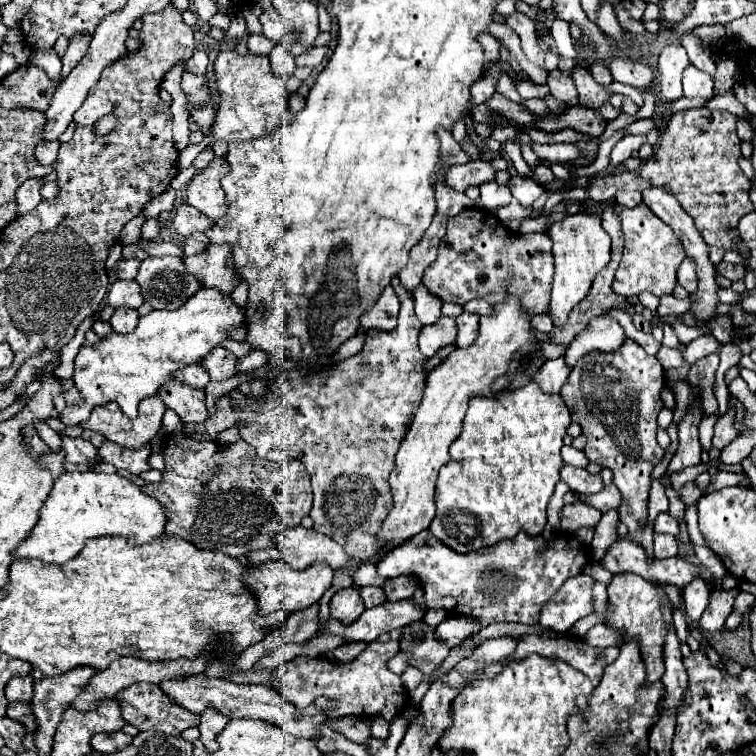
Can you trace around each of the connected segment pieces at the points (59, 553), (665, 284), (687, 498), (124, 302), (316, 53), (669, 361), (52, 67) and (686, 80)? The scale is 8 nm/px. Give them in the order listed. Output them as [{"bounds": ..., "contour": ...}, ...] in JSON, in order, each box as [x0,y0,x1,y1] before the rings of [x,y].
[{"bounds":[15,470,165,564],"contour":[[[93,470],[67,472],[53,484],[53,492],[41,508],[37,528],[33,528],[33,536],[17,548],[15,558],[39,558],[47,564],[65,564],[81,552],[83,542],[89,538],[121,536],[131,546],[143,546],[165,536],[165,524],[165,506],[147,496],[129,478]]]},{"bounds":[613,204,685,296],"contour":[[[639,204],[635,208],[625,208],[627,214],[621,216],[623,220],[623,234],[625,234],[625,248],[623,248],[623,258],[621,264],[615,272],[613,280],[613,292],[621,296],[637,296],[641,292],[651,292],[655,296],[665,296],[671,294],[675,284],[677,284],[677,268],[685,258],[685,248],[681,240],[677,240],[677,234],[645,204]]]},{"bounds":[679,481,702,506],"contour":[[[695,481],[688,482],[679,492],[681,500],[683,503],[688,506],[692,504],[696,504],[699,498],[702,496],[701,491],[697,487]]]},{"bounds":[107,280,143,308],"contour":[[[115,280],[111,290],[107,292],[107,304],[113,308],[139,308],[143,304],[143,296],[139,284],[135,280]]]},{"bounds":[295,46,327,68],"contour":[[[313,46],[313,48],[309,48],[305,54],[297,56],[297,58],[295,58],[295,64],[297,64],[297,66],[311,66],[311,68],[313,68],[313,66],[317,66],[317,64],[323,62],[325,52],[327,52],[325,46]]]},{"bounds":[657,346,685,370],"contour":[[[665,346],[659,350],[657,360],[661,362],[661,366],[665,370],[679,370],[683,366],[683,362],[685,362],[679,350],[671,350],[671,348],[665,348]]]},{"bounds":[29,50,61,84],"contour":[[[33,50],[29,64],[45,70],[45,74],[51,80],[57,80],[57,84],[61,82],[61,76],[59,76],[61,74],[61,58],[57,56],[55,50]]]},{"bounds":[683,64,713,98],"contour":[[[693,64],[683,72],[683,92],[687,98],[711,98],[713,80],[709,74],[697,70]]]}]

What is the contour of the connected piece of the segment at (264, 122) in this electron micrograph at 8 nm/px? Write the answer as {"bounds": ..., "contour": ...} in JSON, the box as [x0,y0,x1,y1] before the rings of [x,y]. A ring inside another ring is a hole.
{"bounds":[213,50,293,142],"contour":[[[221,50],[215,60],[217,92],[221,94],[213,138],[225,142],[259,138],[281,124],[289,124],[293,114],[287,108],[285,82],[273,74],[267,56],[239,56],[235,50]]]}

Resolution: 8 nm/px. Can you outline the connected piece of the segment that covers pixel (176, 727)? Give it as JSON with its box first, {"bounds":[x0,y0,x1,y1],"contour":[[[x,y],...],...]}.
{"bounds":[117,684,199,736],"contour":[[[133,684],[125,688],[125,692],[117,696],[117,700],[121,702],[121,714],[125,716],[125,720],[137,726],[139,730],[161,730],[171,736],[181,736],[185,728],[199,726],[199,716],[175,704],[169,696],[163,694],[163,690],[157,684]]]}

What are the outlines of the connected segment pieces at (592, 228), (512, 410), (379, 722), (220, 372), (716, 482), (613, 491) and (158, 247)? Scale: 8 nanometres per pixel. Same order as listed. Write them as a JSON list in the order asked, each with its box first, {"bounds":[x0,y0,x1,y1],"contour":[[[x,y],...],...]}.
[{"bounds":[549,214,611,326],"contour":[[[573,214],[561,222],[555,222],[549,230],[553,240],[553,258],[555,258],[555,276],[549,302],[549,316],[555,326],[563,326],[571,310],[589,294],[595,276],[611,260],[611,238],[601,228],[601,218],[597,214]]]},{"bounds":[429,384,571,554],"contour":[[[527,384],[525,388],[519,388],[517,392],[511,392],[511,394],[499,396],[499,398],[483,398],[483,396],[473,398],[469,402],[469,410],[467,410],[467,416],[463,420],[463,432],[451,444],[451,462],[447,466],[443,466],[441,472],[439,472],[437,492],[435,492],[437,514],[435,514],[435,518],[433,518],[431,526],[429,526],[433,536],[437,540],[441,540],[445,546],[449,546],[451,550],[459,552],[459,554],[467,554],[467,552],[475,552],[475,550],[493,546],[493,544],[497,544],[503,538],[513,538],[519,530],[525,530],[527,536],[539,536],[543,532],[545,524],[547,524],[547,504],[549,504],[549,498],[553,496],[555,484],[559,482],[559,470],[563,466],[563,460],[561,460],[561,454],[559,454],[559,450],[563,446],[561,438],[565,436],[569,424],[571,424],[571,414],[565,408],[565,402],[561,400],[561,396],[545,396],[545,392],[541,392],[541,388],[537,384]]]},{"bounds":[371,716,389,740],"contour":[[[375,716],[373,724],[371,724],[371,736],[385,740],[389,736],[389,722],[385,722],[381,716]]]},{"bounds":[201,348,237,382],"contour":[[[215,348],[213,352],[209,352],[209,356],[201,360],[201,366],[209,372],[211,380],[217,382],[237,376],[237,356],[229,354],[225,348]]]},{"bounds":[707,472,745,492],"contour":[[[717,472],[711,478],[711,484],[707,488],[707,492],[715,492],[721,488],[731,488],[731,486],[741,486],[741,482],[745,480],[743,474],[735,474],[735,472]]]},{"bounds":[587,486,621,512],"contour":[[[605,486],[601,492],[597,494],[587,494],[587,504],[595,506],[597,510],[601,512],[607,512],[607,510],[617,510],[619,504],[621,504],[621,492],[615,488],[615,486]]]},{"bounds":[137,240,183,256],"contour":[[[139,240],[137,242],[143,250],[147,250],[149,256],[183,256],[183,250],[177,244],[163,242],[163,240]]]}]

